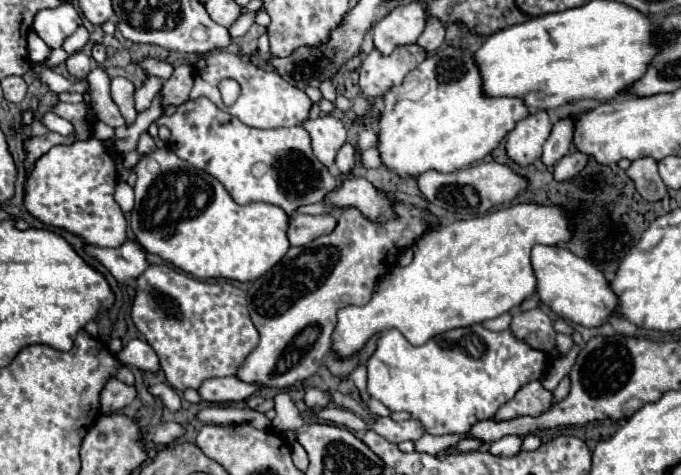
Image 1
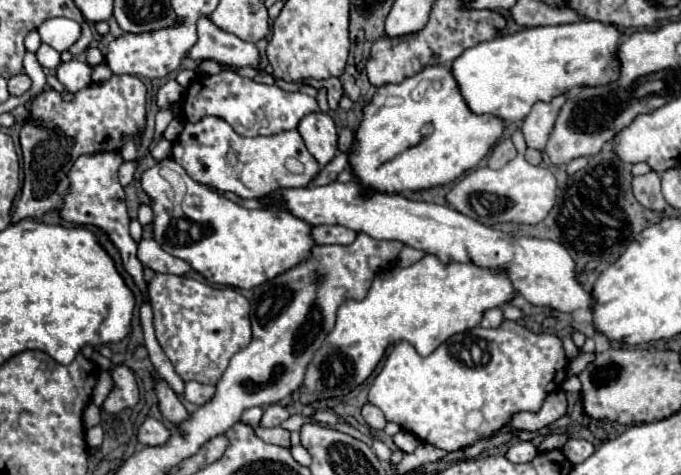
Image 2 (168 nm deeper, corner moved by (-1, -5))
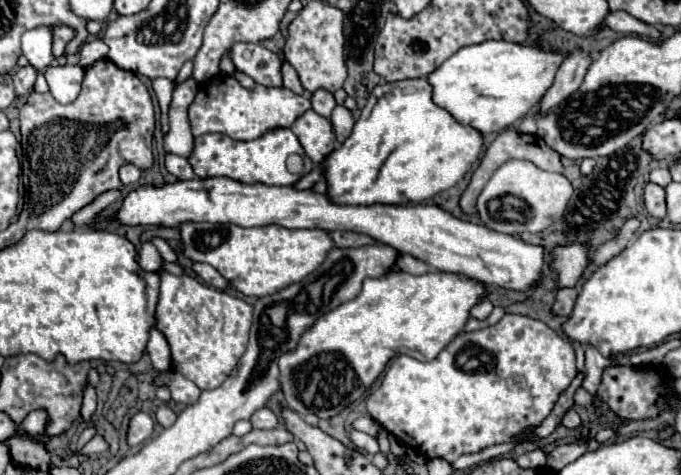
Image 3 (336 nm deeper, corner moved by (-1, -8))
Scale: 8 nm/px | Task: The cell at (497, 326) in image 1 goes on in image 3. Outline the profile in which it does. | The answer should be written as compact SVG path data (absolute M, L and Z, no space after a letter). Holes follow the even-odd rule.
M484 300L482 304L474 306L470 314L472 314L472 318L476 318L476 320L486 320L486 318L492 314L492 302L490 302L490 300Z

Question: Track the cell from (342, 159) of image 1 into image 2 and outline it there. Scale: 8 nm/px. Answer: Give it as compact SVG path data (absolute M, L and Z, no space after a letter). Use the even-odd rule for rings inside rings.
M342 127L338 135L338 149L346 153L352 147L352 141L354 141L354 133L348 127Z

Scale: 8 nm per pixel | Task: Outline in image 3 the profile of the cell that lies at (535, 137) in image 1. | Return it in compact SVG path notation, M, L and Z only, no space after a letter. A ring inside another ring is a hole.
M570 52L566 56L566 60L562 62L562 66L558 68L554 84L548 88L548 92L540 100L538 114L546 114L550 108L554 108L554 104L560 104L570 94L574 94L580 88L588 66L590 66L590 58L586 58L578 52Z

